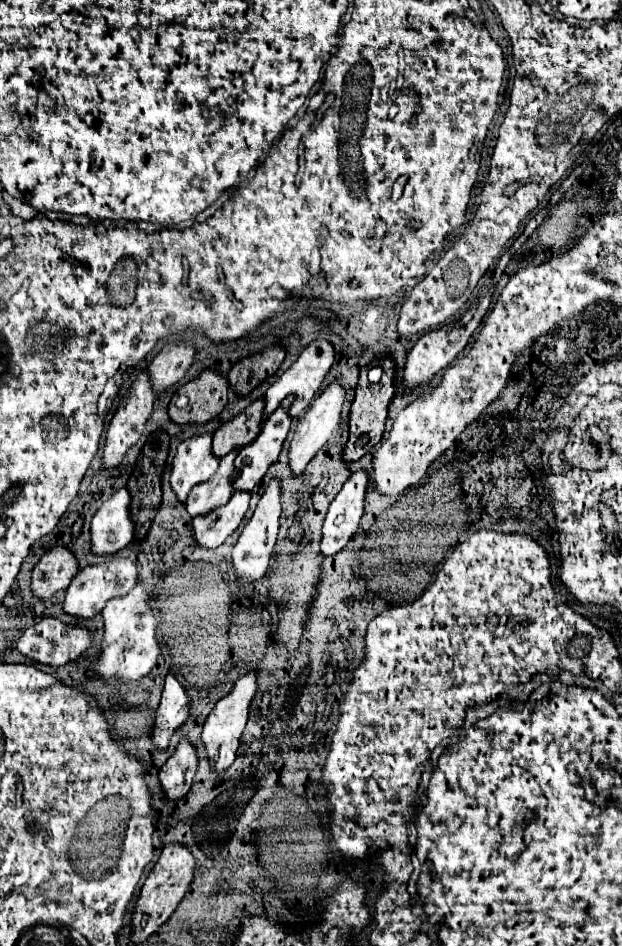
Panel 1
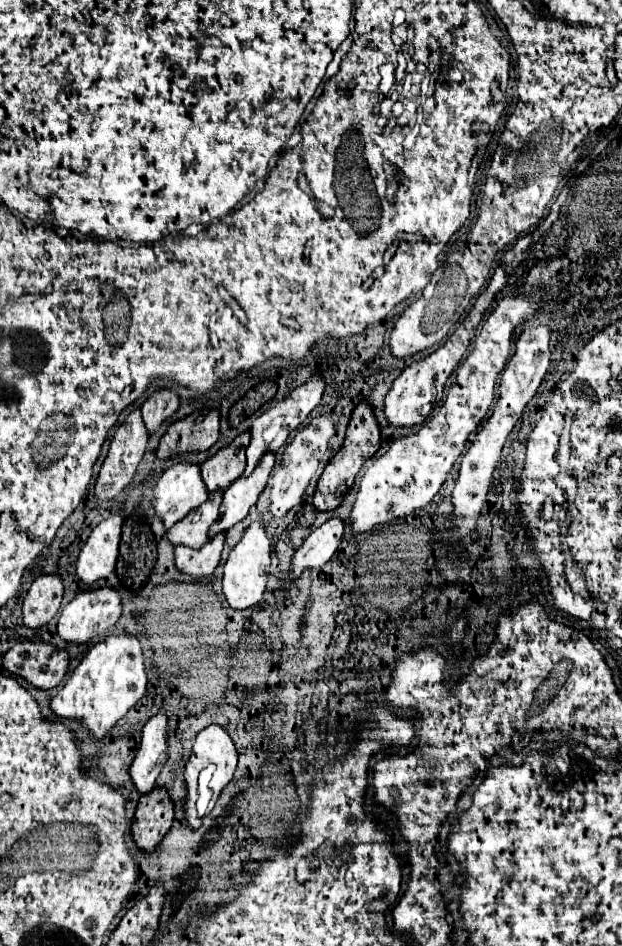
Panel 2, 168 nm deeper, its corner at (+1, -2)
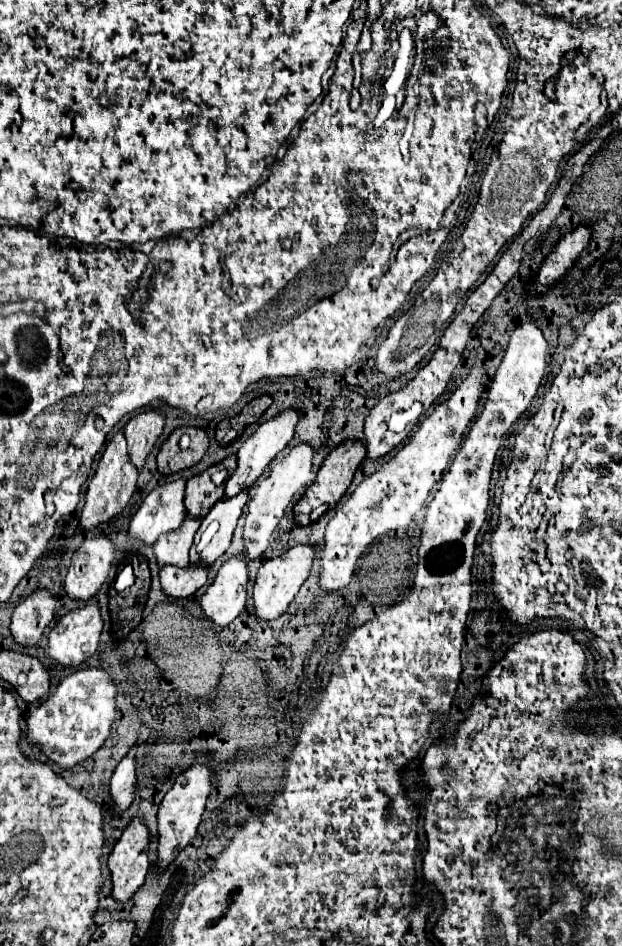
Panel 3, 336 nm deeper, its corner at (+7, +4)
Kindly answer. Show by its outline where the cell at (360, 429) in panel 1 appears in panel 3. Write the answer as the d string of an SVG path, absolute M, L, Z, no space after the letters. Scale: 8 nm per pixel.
M344 442L344 444L340 444L338 448L334 448L332 452L330 452L330 456L324 460L324 464L322 464L322 468L318 470L318 478L316 478L316 482L306 490L306 494L300 498L300 502L294 506L294 524L296 526L308 526L310 524L310 520L308 520L308 516L310 516L310 512L314 510L314 508L318 508L318 506L322 506L322 504L328 504L330 508L334 508L336 504L338 504L338 500L346 494L346 490L348 490L348 486L350 486L350 482L352 482L352 478L354 478L354 472L356 472L356 468L360 466L360 462L366 458L366 446L362 444L362 442Z

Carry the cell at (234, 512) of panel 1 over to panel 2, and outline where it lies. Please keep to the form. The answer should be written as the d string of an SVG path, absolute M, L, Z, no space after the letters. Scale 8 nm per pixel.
M216 534L202 546L202 550L190 550L190 546L176 546L176 568L190 578L206 578L220 562L220 552L226 534Z

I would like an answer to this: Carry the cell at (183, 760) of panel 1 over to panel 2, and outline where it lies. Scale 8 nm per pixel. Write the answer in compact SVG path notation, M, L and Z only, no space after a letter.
M156 786L150 794L142 794L136 808L136 822L132 824L132 836L144 852L152 852L162 836L170 830L174 818L174 802L164 790Z

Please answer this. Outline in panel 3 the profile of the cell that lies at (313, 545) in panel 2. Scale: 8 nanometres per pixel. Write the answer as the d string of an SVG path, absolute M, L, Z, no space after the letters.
M294 546L286 554L278 556L278 558L272 558L272 560L268 560L260 566L258 576L256 576L256 584L254 584L254 592L252 592L254 616L260 622L276 620L286 612L288 604L294 600L300 586L306 582L314 558L316 558L316 550L312 546Z

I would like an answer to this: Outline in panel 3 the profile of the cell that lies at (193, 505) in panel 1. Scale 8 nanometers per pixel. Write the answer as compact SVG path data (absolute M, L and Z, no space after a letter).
M186 518L178 530L160 536L152 546L158 566L162 568L162 566L172 564L178 568L186 568L188 566L188 550L194 542L194 534L198 532L198 528L200 528L200 520Z

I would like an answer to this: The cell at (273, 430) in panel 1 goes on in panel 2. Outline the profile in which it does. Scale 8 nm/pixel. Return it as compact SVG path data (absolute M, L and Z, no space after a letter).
M264 454L250 476L236 478L230 484L230 490L224 492L224 500L222 500L222 506L220 506L220 516L214 522L214 526L210 528L210 538L216 532L228 530L236 522L246 518L250 506L256 504L258 496L262 494L262 490L266 486L266 480L268 480L268 476L274 468L274 460L276 460L274 456L276 454Z

